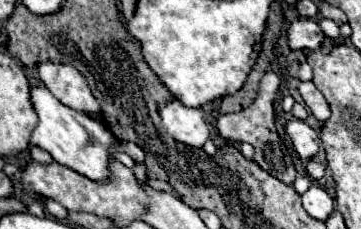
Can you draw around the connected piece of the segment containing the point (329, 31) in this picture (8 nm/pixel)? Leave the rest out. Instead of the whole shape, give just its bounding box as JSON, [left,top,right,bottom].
[319,18,341,40]

